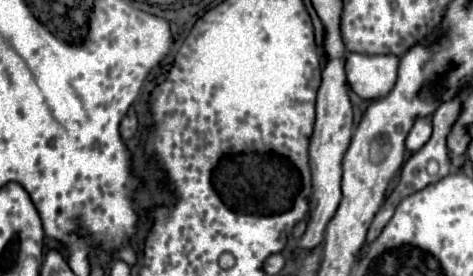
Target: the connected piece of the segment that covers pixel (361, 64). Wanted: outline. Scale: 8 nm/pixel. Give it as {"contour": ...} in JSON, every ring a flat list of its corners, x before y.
{"contour":[[348,53,345,68,350,89,364,100,376,100,394,88,398,58]]}

